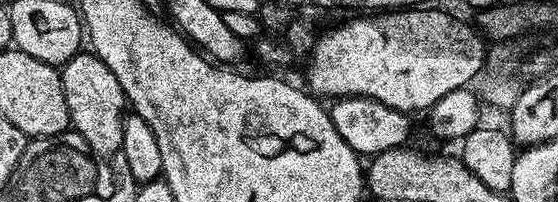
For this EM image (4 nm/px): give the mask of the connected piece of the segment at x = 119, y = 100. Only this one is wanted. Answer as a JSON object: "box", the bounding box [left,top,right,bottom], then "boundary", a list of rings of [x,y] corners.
{"box":[59,53,126,156],"boundary":[[[95,53],[76,55],[59,68],[59,73],[62,93],[66,93],[66,109],[71,130],[76,132],[83,146],[93,156],[115,156],[122,145],[122,129],[126,118],[126,100],[122,85],[118,85],[118,77],[110,73],[110,69]]]}

